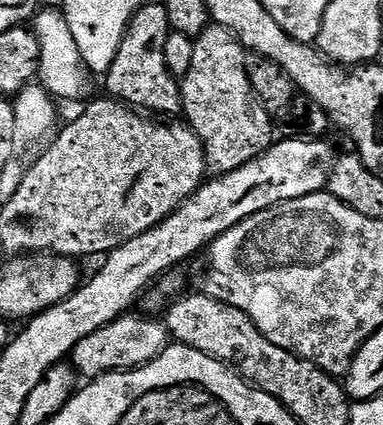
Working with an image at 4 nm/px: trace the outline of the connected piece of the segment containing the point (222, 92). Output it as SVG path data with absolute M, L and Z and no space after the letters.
M210 25L193 39L191 69L180 80L181 111L199 137L205 150L205 166L214 176L231 173L259 157L274 138L274 120L269 120L270 112L253 94L251 81L247 81L246 54L230 31Z

